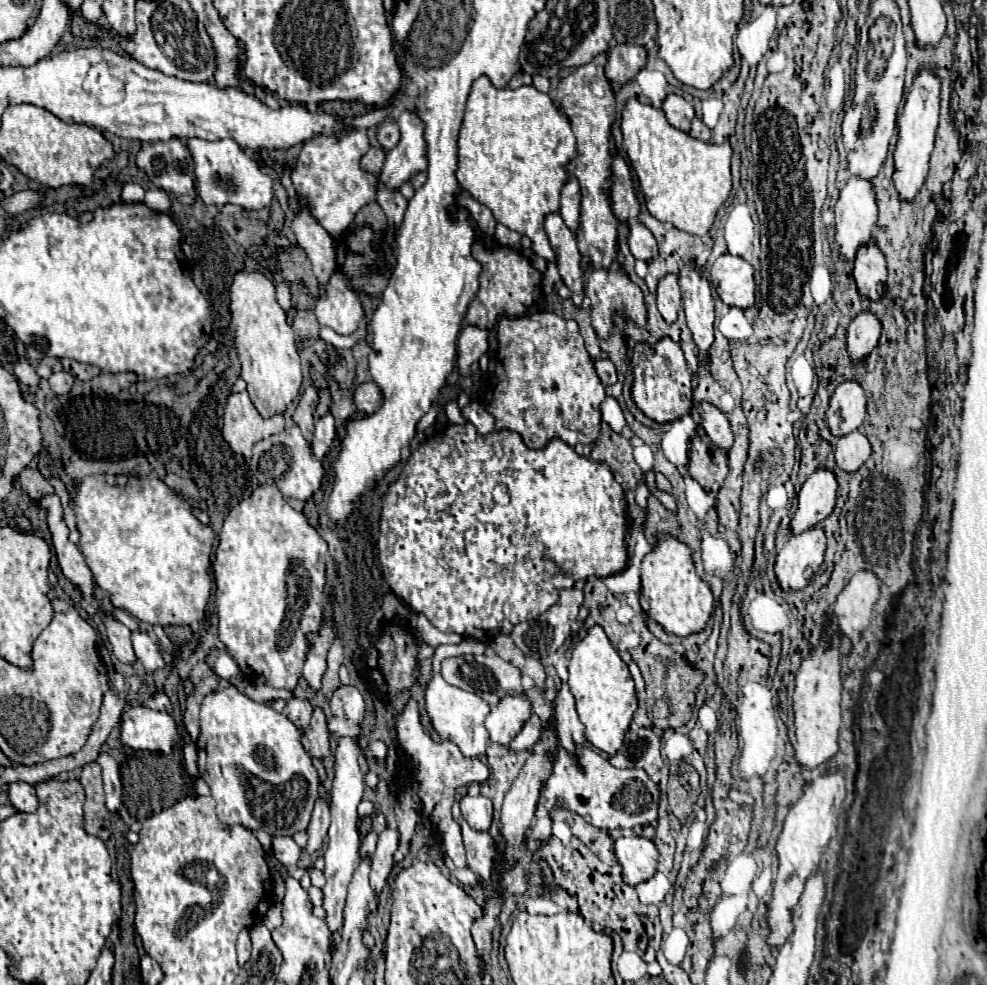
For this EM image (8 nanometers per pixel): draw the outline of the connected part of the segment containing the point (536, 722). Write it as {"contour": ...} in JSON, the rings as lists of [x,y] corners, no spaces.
{"contour":[[[531,714],[531,718],[525,722],[523,730],[509,744],[509,750],[513,750],[513,752],[531,750],[537,744],[537,740],[541,738],[541,734],[543,734],[543,722],[535,714]]]}

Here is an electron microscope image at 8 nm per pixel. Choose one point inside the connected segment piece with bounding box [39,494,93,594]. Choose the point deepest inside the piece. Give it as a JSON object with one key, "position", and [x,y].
{"position":[72,562]}

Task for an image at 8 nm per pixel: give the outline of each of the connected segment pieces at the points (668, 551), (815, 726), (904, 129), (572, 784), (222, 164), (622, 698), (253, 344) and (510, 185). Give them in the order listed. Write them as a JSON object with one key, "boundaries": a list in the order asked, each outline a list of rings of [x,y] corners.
{"boundaries":[[[[657,534],[657,544],[641,562],[641,596],[649,604],[647,616],[665,632],[689,636],[701,632],[713,612],[713,592],[695,568],[691,548],[671,534]]],[[[823,634],[821,642],[803,660],[793,692],[793,712],[795,712],[795,762],[807,770],[815,770],[829,762],[839,752],[839,726],[841,726],[841,676],[839,676],[839,638],[829,638]]],[[[919,72],[905,100],[903,116],[899,118],[899,140],[893,154],[895,156],[893,184],[903,202],[913,202],[927,180],[929,158],[933,152],[933,140],[937,132],[937,118],[939,118],[939,80],[929,72]]],[[[559,746],[557,752],[549,754],[549,758],[553,760],[553,770],[543,784],[541,798],[561,802],[563,808],[573,810],[593,826],[607,830],[633,828],[643,824],[647,826],[657,818],[659,792],[657,792],[657,784],[651,782],[645,770],[613,768],[605,756],[601,756],[589,746],[581,748],[577,758],[573,758],[563,746]]],[[[189,138],[187,146],[195,160],[195,176],[197,176],[197,194],[205,204],[237,204],[241,208],[267,208],[273,198],[273,184],[271,178],[259,172],[255,160],[251,160],[241,146],[227,138],[227,140],[203,140],[203,138]]],[[[601,626],[589,628],[585,638],[573,648],[569,662],[569,688],[575,696],[577,714],[585,726],[587,742],[613,756],[623,744],[623,736],[629,730],[631,718],[638,708],[638,699],[627,664],[619,658],[615,646],[609,642]]],[[[237,272],[231,284],[231,332],[235,334],[235,346],[241,360],[241,378],[247,382],[247,392],[257,412],[263,418],[283,414],[287,406],[299,396],[301,388],[301,360],[295,348],[295,336],[287,324],[287,314],[275,300],[275,286],[259,272]]],[[[487,76],[475,80],[471,94],[467,98],[465,118],[459,132],[459,168],[457,168],[459,186],[465,192],[469,192],[477,202],[485,204],[493,212],[497,222],[505,224],[507,228],[519,234],[529,236],[535,254],[543,256],[547,262],[555,262],[555,254],[545,234],[543,218],[549,212],[559,210],[559,192],[569,178],[569,174],[565,172],[565,164],[575,154],[577,150],[571,124],[561,112],[557,112],[547,94],[539,92],[533,86],[521,86],[517,90],[495,88]]]]}

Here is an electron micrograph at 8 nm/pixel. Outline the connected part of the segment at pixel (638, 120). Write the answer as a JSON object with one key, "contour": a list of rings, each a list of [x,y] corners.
{"contour":[[[629,98],[621,120],[623,148],[637,174],[645,206],[659,222],[669,222],[689,234],[707,234],[717,210],[731,192],[731,146],[705,144],[673,128],[663,110]]]}

